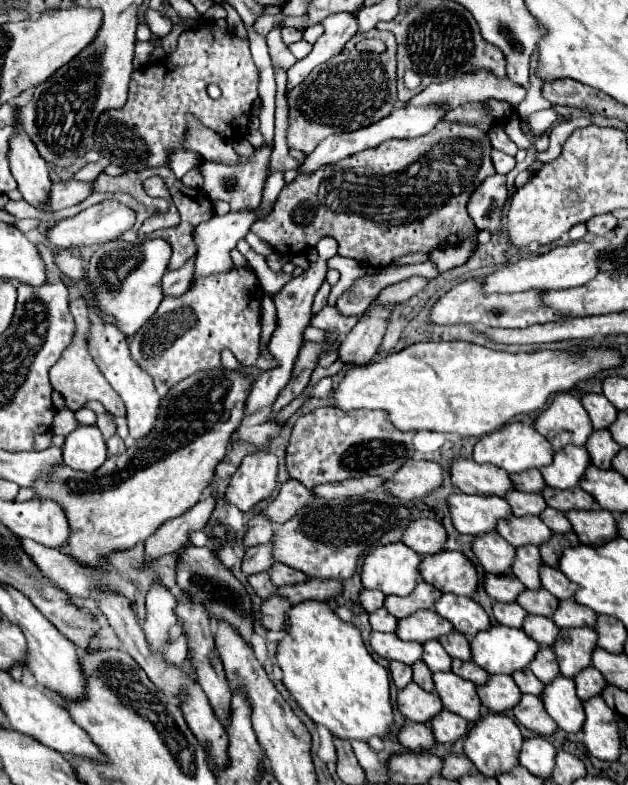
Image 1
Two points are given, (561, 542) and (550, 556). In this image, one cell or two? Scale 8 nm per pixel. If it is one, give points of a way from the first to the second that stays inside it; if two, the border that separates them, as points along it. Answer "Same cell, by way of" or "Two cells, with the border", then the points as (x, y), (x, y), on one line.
Same cell, by way of (551, 547)

